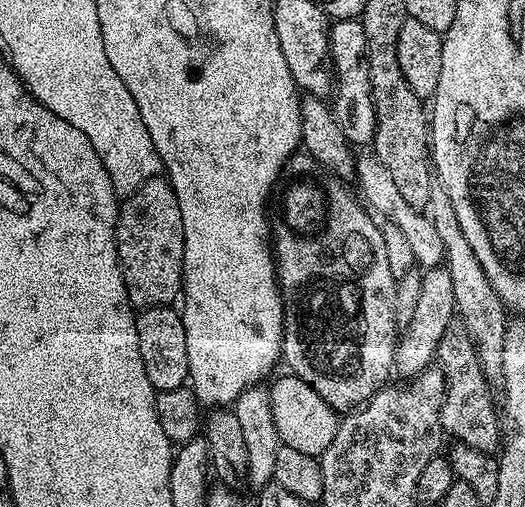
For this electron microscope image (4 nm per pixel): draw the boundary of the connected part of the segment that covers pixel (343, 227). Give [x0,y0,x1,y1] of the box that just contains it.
[270,150,398,414]

